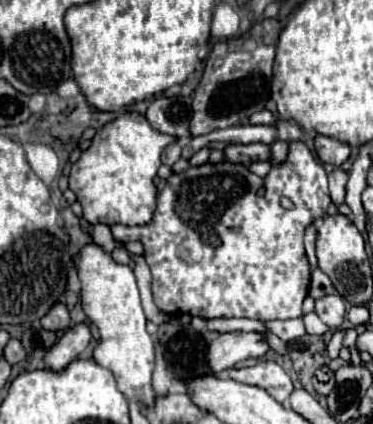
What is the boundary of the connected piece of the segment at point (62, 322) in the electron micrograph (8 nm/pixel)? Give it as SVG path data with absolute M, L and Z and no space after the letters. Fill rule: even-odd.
M56 302L48 310L48 314L40 320L40 324L42 324L44 330L52 330L52 332L64 330L64 328L70 326L70 314L68 314L68 310L66 310L66 306L62 302Z

